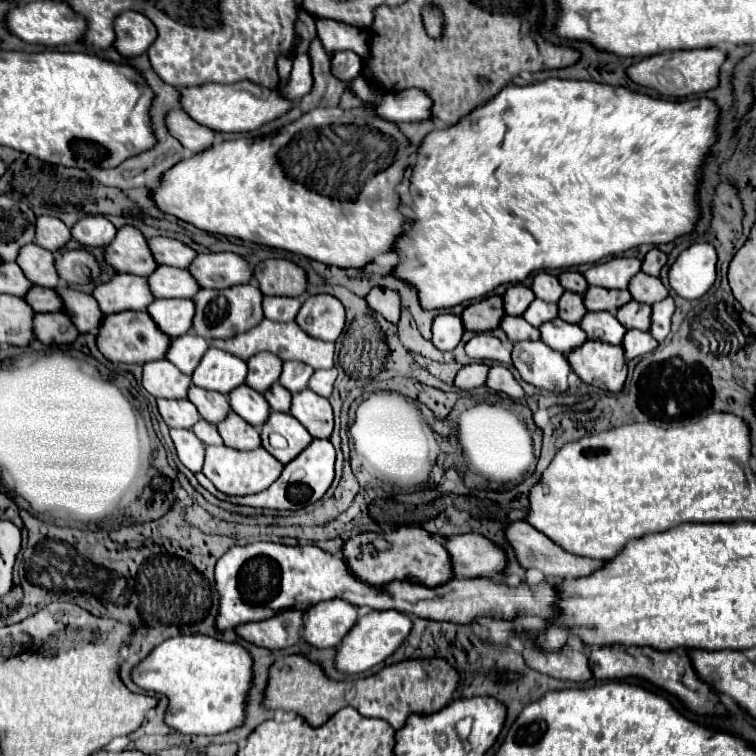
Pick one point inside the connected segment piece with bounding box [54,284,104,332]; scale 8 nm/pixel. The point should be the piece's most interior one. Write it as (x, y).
(82, 308)

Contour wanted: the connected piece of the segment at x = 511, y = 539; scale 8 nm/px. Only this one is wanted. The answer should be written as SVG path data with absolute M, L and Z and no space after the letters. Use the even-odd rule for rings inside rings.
M512 522L506 526L506 540L512 546L516 560L522 568L538 568L542 570L548 578L578 578L578 576L588 576L590 572L594 572L596 568L602 566L602 560L592 560L592 558L580 558L580 556L570 556L566 550L562 550L560 546L556 546L552 540L548 540L542 532L538 532L536 528L532 528L528 522Z

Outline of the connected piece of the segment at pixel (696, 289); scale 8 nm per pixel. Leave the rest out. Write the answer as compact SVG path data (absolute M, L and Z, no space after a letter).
M694 242L680 252L668 270L670 288L686 298L696 300L710 290L716 280L716 250L706 242Z

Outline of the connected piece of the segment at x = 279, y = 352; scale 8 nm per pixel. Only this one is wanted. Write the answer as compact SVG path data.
M264 318L252 330L248 330L244 334L238 334L238 336L234 336L230 340L214 340L212 346L220 348L220 350L226 350L226 352L230 352L230 354L234 354L234 356L238 356L242 360L248 360L248 358L252 358L258 352L272 352L282 362L298 360L298 362L304 362L304 364L312 366L314 370L332 368L334 366L334 344L310 338L306 332L300 330L300 326L296 322L272 322L272 320Z

